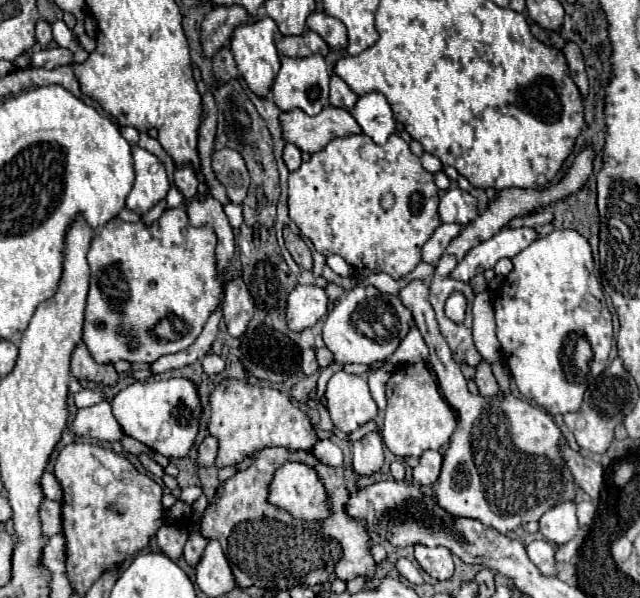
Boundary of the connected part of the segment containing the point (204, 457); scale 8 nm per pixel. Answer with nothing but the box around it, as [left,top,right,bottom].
[199,437,219,465]

